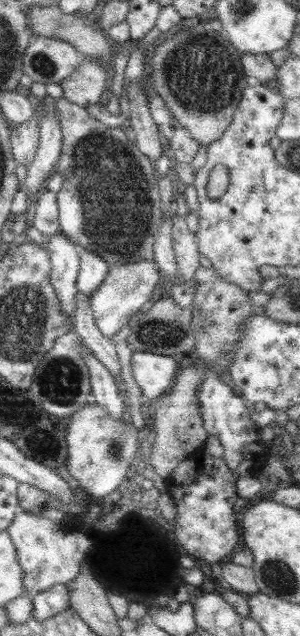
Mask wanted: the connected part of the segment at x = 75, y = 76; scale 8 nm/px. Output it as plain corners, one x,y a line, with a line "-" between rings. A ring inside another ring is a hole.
84,57
78,68
61,81
63,97
84,108
98,104
102,93
109,87
108,73
102,64

